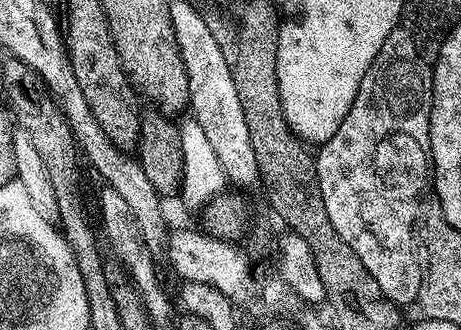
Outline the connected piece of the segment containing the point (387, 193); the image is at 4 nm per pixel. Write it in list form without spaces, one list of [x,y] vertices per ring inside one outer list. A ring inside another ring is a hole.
[[[404,28],[393,30],[391,36],[387,36],[387,40],[383,40],[383,48],[379,48],[379,56],[375,56],[375,60],[371,60],[371,68],[367,68],[367,72],[359,84],[359,92],[355,96],[355,100],[351,104],[351,108],[347,112],[343,124],[339,124],[335,136],[331,136],[326,142],[320,143],[318,150],[321,151],[316,151],[315,154],[317,179],[319,180],[319,188],[321,189],[321,195],[323,196],[323,208],[327,208],[327,217],[330,218],[331,225],[335,227],[335,232],[339,232],[339,236],[343,236],[343,240],[347,240],[347,244],[351,244],[355,256],[359,256],[359,260],[363,260],[365,273],[375,276],[379,288],[383,288],[383,292],[386,296],[391,301],[398,304],[404,304],[404,302],[410,302],[410,304],[416,303],[419,284],[421,283],[421,276],[423,273],[422,267],[415,261],[415,219],[419,214],[419,209],[417,210],[417,201],[420,200],[421,193],[423,193],[424,190],[427,190],[427,187],[431,182],[429,121],[431,120],[432,107],[432,65],[423,61],[419,56],[419,52],[415,48],[415,40],[411,40],[411,32],[409,30]]]

